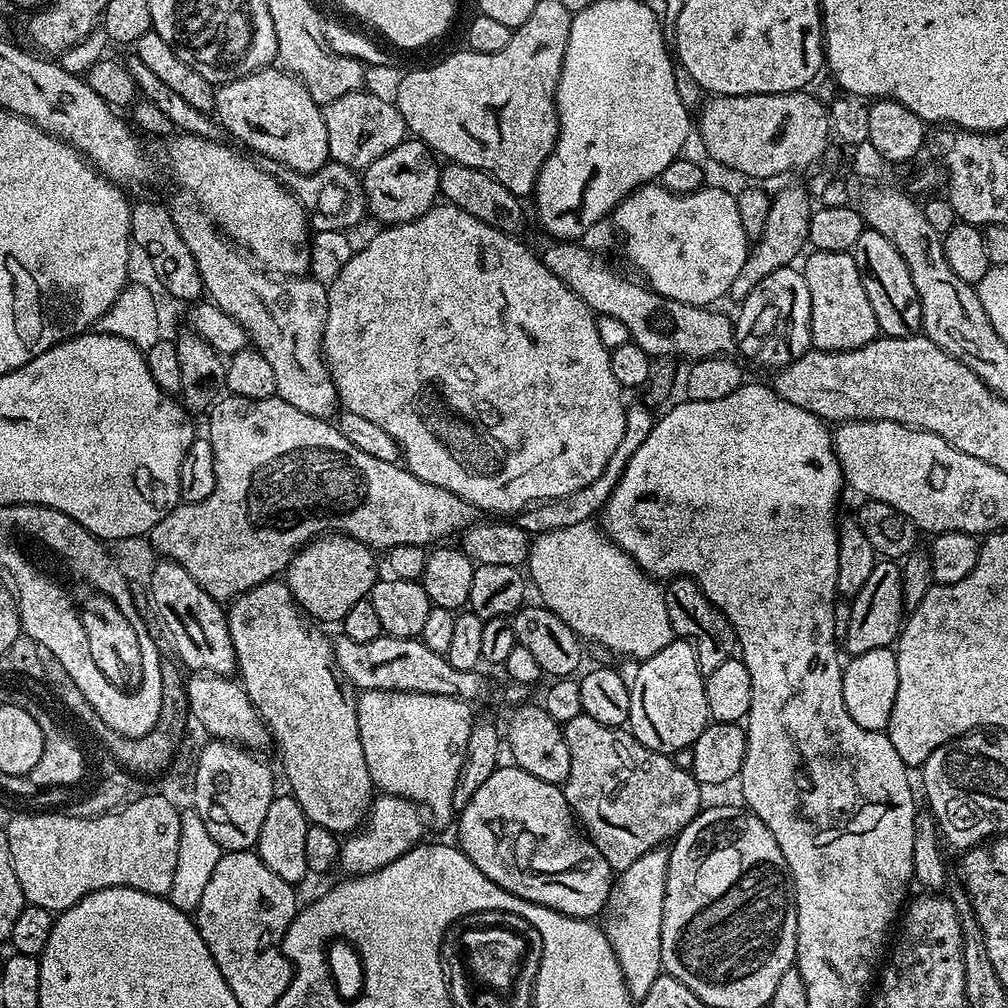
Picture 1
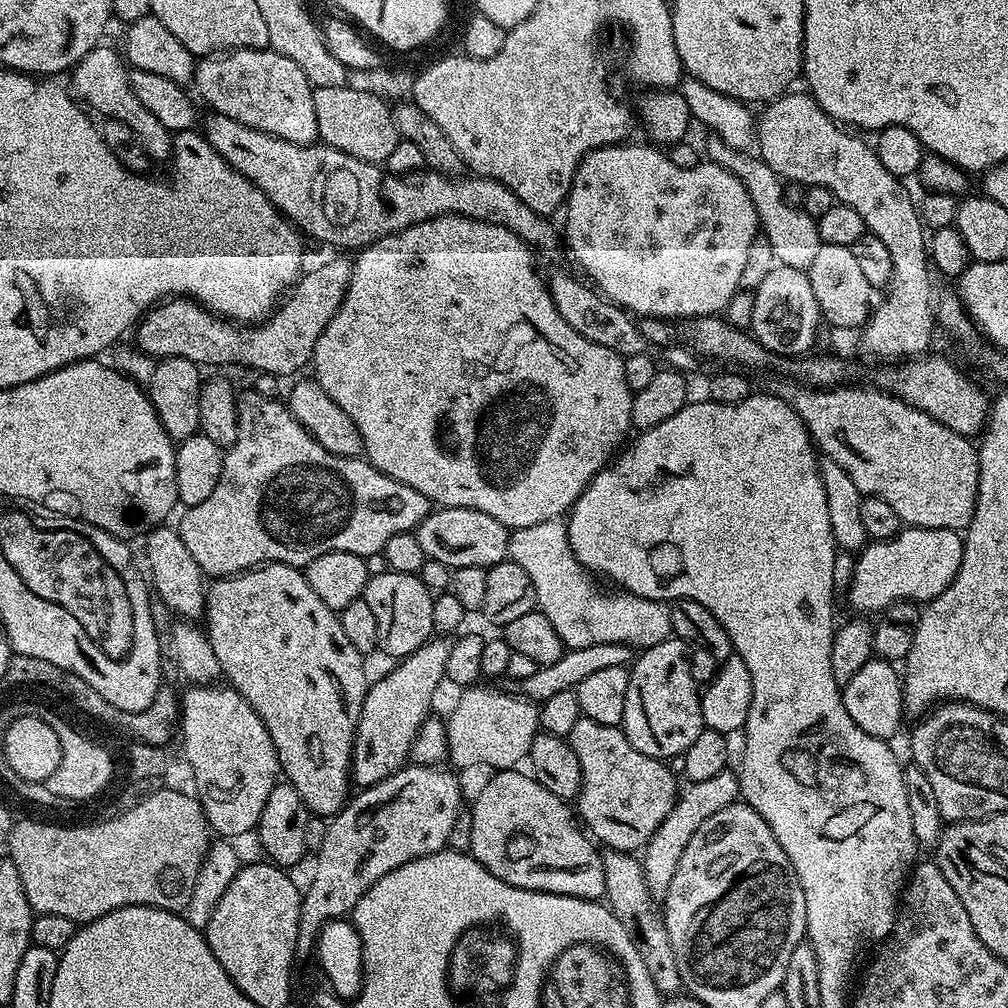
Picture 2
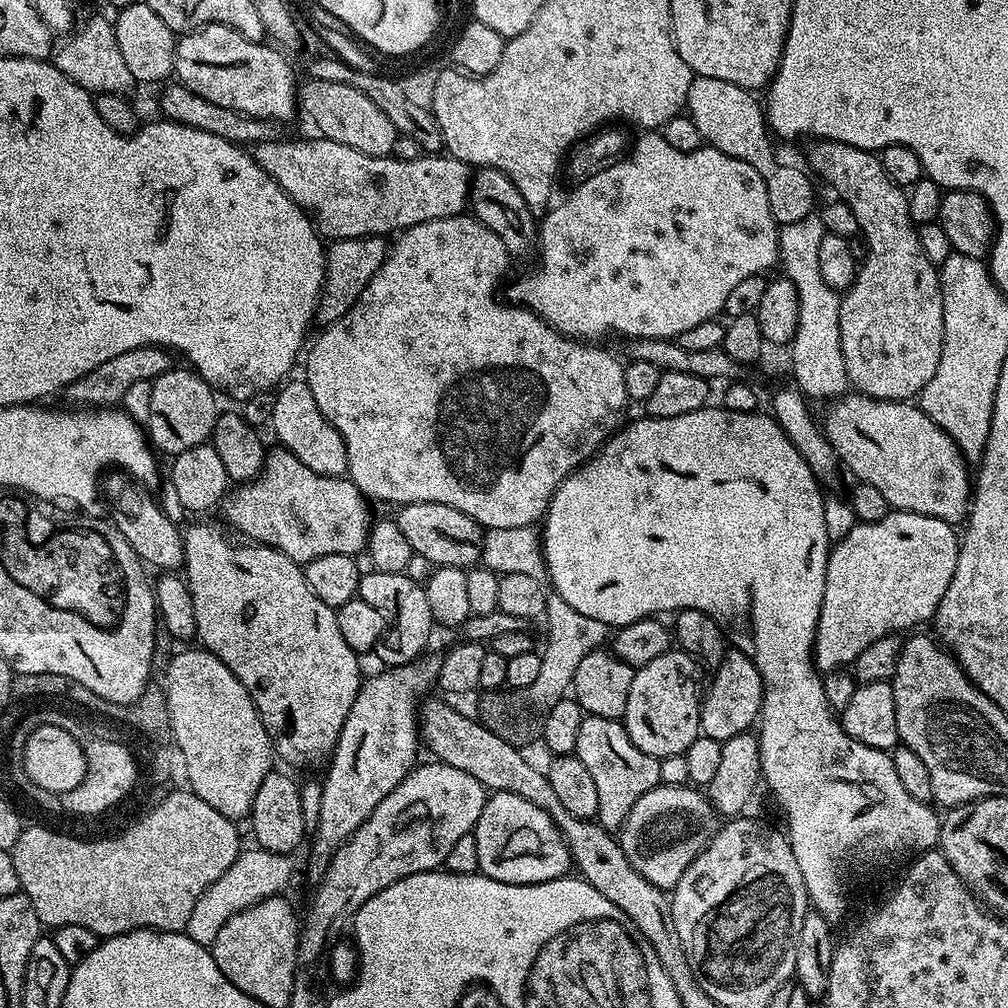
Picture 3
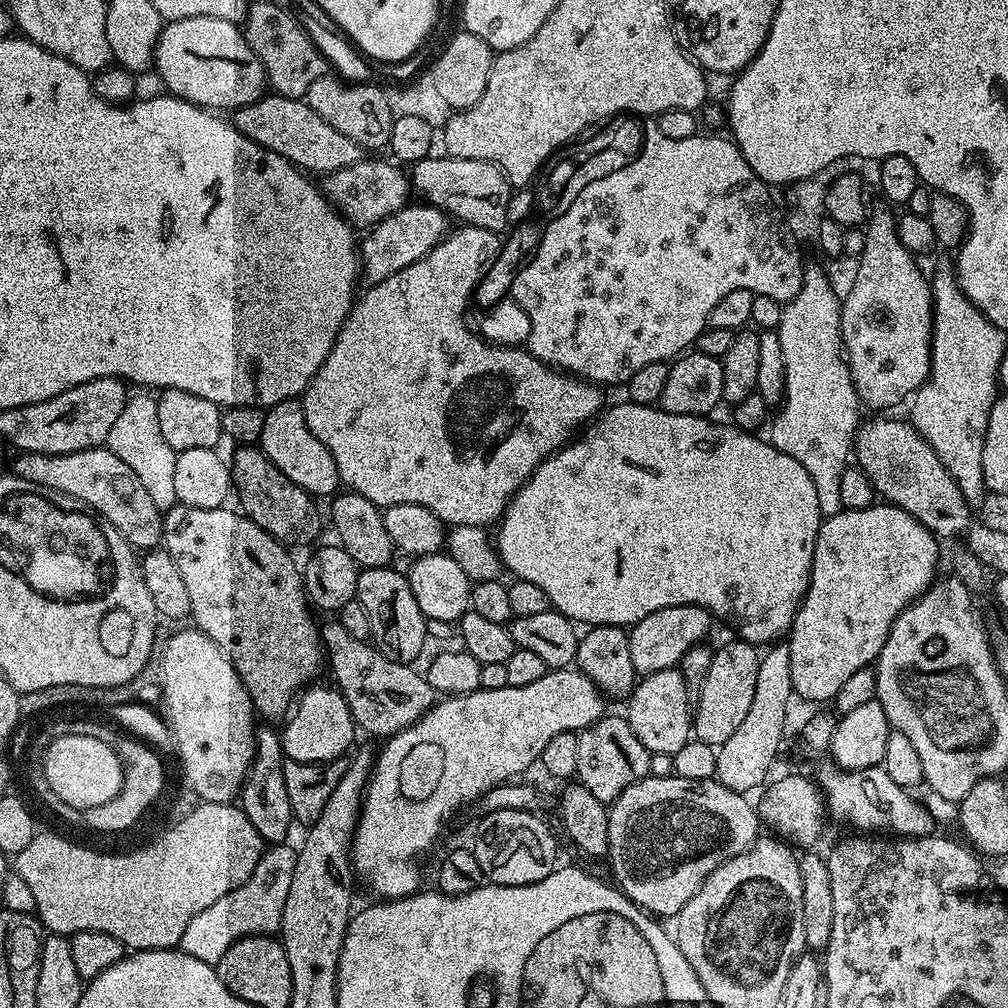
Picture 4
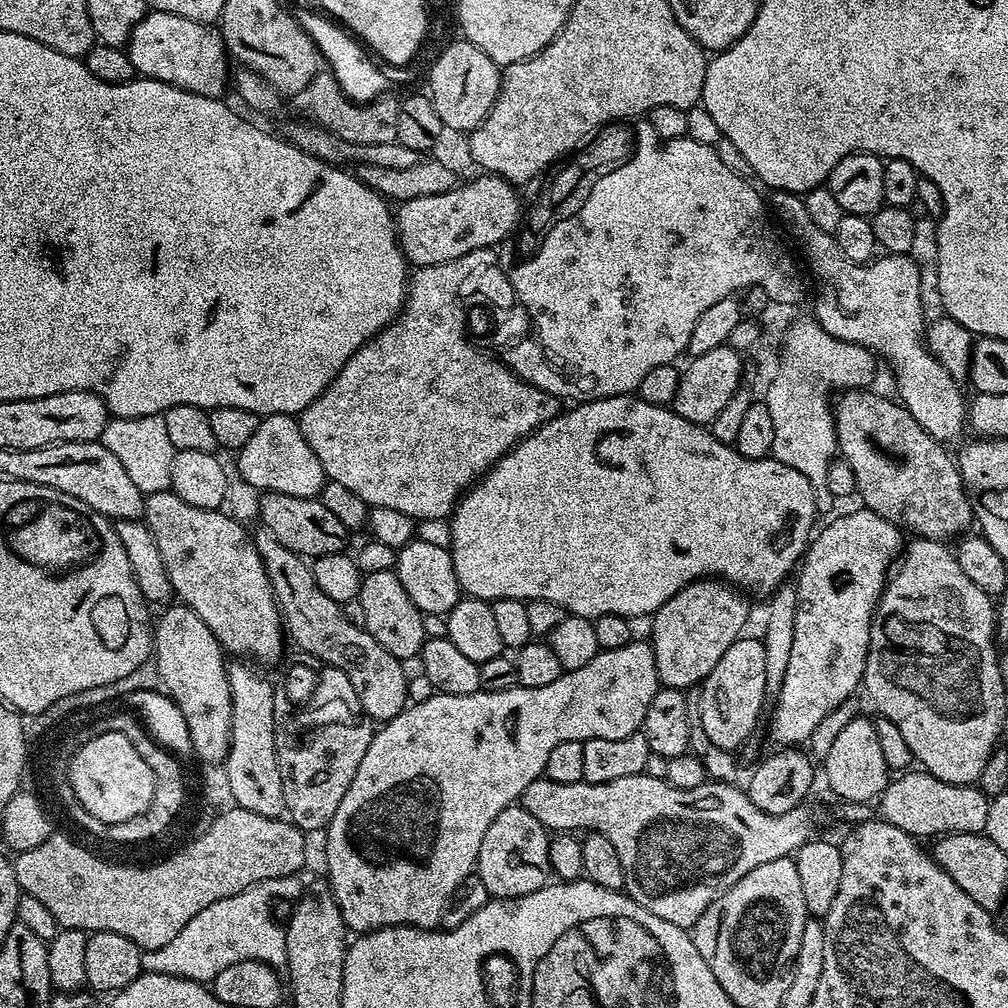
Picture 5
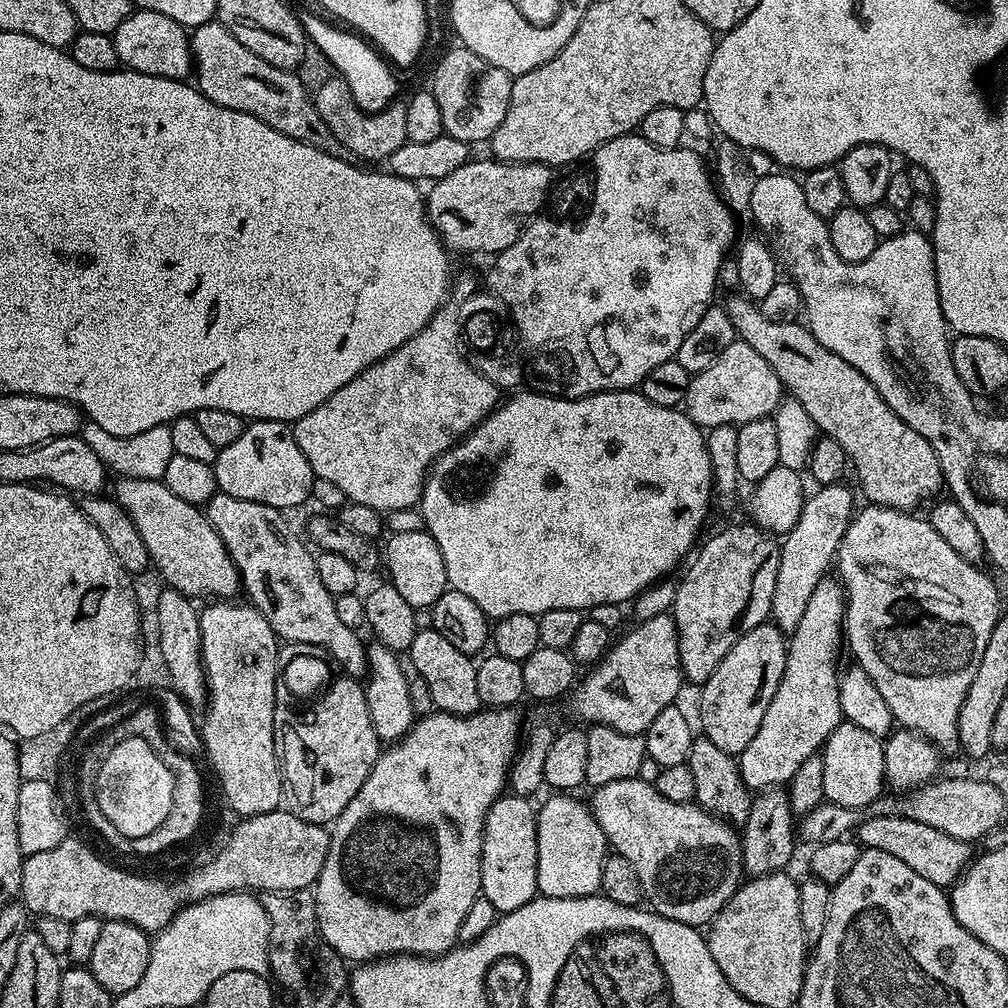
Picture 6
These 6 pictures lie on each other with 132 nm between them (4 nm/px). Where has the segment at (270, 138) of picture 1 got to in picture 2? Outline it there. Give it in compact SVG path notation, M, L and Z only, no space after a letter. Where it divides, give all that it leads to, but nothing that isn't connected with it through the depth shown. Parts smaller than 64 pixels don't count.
M238 48L223 54L213 54L203 57L196 65L194 88L200 91L199 99L209 105L211 111L226 114L226 118L234 118L234 122L242 122L246 126L254 126L254 130L262 130L271 136L282 138L295 144L314 144L318 140L318 118L314 118L313 86L282 54L271 48Z

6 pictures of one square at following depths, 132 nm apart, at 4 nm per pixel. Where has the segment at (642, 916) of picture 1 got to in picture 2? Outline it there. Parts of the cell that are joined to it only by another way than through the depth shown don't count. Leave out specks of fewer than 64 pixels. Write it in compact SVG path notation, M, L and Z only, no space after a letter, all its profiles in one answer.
M732 770L714 774L714 778L706 778L706 782L689 783L687 787L685 792L683 789L670 814L666 814L662 826L658 826L658 830L642 849L646 886L656 898L662 898L668 893L670 878L674 878L674 870L678 866L682 850L686 850L686 842L690 842L694 830L698 830L698 826L702 826L702 822L706 822L710 814L718 814L718 810L735 804L741 799L740 777Z

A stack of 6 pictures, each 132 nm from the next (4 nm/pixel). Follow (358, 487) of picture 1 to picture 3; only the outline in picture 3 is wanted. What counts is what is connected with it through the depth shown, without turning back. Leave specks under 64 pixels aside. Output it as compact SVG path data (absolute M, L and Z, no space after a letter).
M277 450L277 452L269 451L264 458L264 466L259 476L254 480L241 483L239 486L233 487L231 491L225 495L222 501L222 509L224 508L224 520L232 528L237 528L244 536L249 536L249 541L255 542L260 546L276 548L282 554L286 554L298 565L306 565L314 558L322 558L322 554L346 554L355 557L356 552L363 553L368 547L368 534L370 531L370 519L368 520L369 501L360 492L358 486L354 486L354 482L344 476L323 476L314 470L310 470L310 466L302 466L302 462L298 462L298 458L294 458L294 454Z

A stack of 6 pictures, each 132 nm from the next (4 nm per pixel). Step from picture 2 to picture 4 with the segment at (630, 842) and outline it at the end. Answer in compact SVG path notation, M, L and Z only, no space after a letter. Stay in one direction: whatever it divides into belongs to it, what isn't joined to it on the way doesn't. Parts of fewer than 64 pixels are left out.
M605 714L578 734L578 770L575 779L582 786L586 786L586 790L590 790L590 794L594 794L598 802L611 805L618 798L618 794L626 790L626 786L649 775L651 768L648 767L652 760L653 753L646 746L642 746L642 742L638 742L638 734L634 734L623 715Z

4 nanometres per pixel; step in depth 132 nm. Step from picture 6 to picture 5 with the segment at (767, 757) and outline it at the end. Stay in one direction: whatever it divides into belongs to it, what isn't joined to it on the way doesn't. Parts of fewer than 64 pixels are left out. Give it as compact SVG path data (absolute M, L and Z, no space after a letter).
M863 506L857 508L857 512L848 512L830 521L824 529L821 527L813 535L799 565L794 580L800 593L798 610L794 614L794 646L790 649L790 663L786 665L780 693L774 697L776 717L772 720L772 740L776 746L803 745L810 734L814 734L814 726L818 726L830 710L853 699L852 691L861 687L870 646L872 616L884 585L890 579L890 569L905 547L906 536L901 529L886 522L886 518L869 512Z

